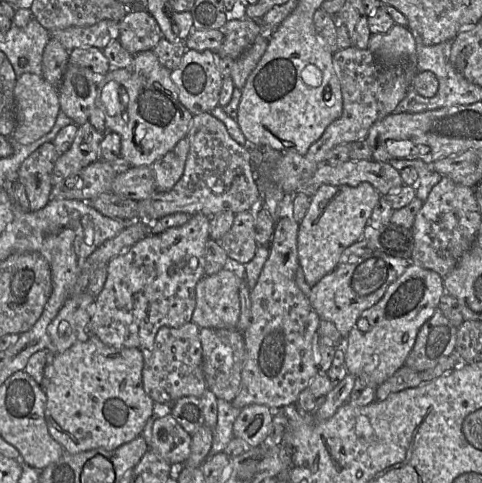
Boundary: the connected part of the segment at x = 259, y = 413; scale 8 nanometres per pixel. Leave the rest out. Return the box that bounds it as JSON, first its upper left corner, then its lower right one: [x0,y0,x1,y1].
[233,404,274,448]

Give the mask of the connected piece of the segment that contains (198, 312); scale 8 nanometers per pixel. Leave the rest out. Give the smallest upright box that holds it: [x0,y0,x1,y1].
[191,265,241,328]

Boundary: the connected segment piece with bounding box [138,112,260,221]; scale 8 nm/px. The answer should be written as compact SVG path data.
M209 112L196 114L186 138L189 152L182 177L171 190L155 192L149 198L138 201L138 220L156 221L174 213L208 217L224 211L238 214L255 210L260 205L249 148L237 143L223 122Z

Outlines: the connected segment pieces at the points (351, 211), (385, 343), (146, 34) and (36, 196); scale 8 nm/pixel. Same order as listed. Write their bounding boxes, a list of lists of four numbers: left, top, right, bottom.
[[297,182,381,287],[344,263,445,387],[118,9,161,55],[18,142,58,211]]

